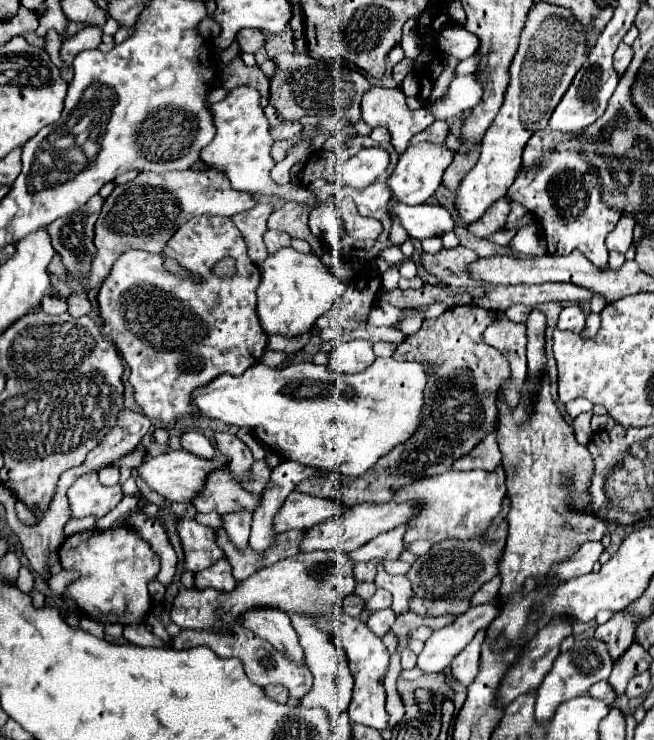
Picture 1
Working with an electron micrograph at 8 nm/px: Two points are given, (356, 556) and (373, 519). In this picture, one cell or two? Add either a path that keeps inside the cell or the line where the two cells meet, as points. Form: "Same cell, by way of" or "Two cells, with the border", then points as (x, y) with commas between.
Two cells, with the border (348, 553), (358, 550), (383, 532), (388, 532), (397, 528), (397, 526), (407, 524)

